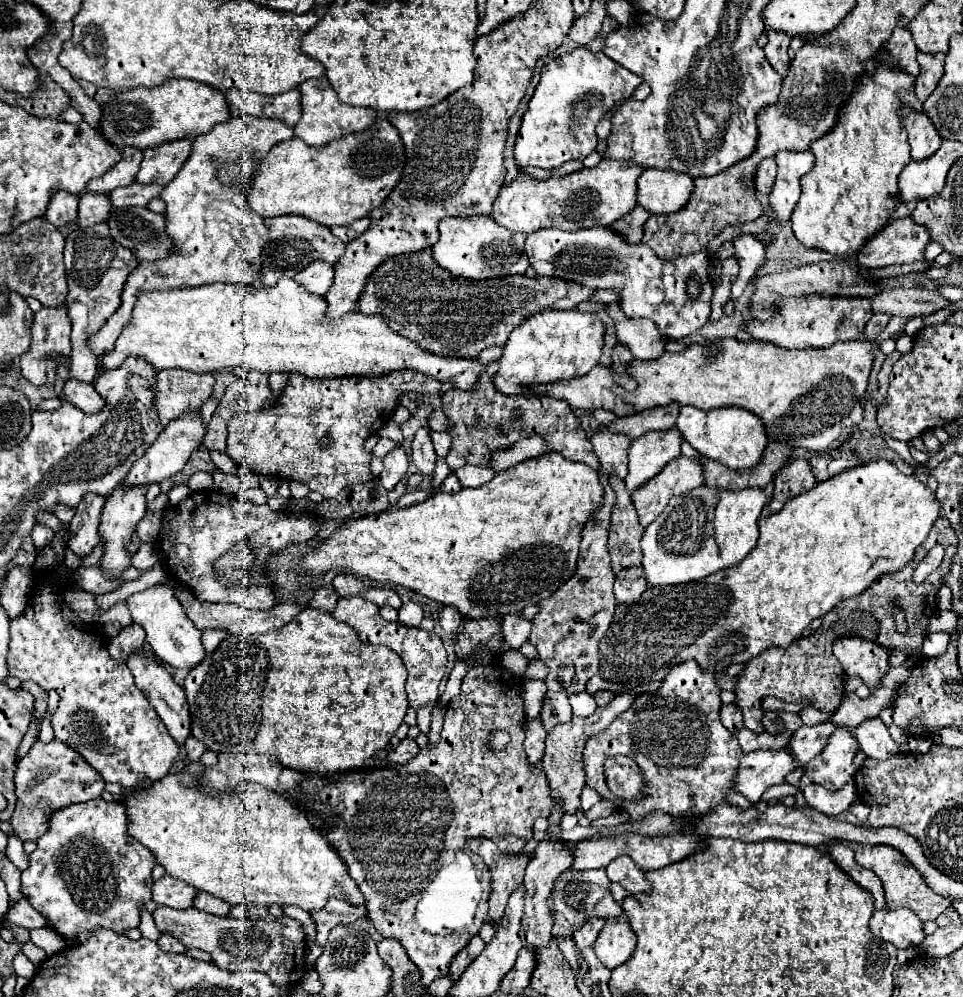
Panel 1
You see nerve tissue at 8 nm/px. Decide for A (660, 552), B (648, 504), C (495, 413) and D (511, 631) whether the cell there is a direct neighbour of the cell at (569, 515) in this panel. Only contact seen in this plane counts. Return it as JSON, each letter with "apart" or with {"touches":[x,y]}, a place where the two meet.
{"A":"apart","B":"apart","C":{"touches":[573,460]},"D":{"touches":[509,613]}}

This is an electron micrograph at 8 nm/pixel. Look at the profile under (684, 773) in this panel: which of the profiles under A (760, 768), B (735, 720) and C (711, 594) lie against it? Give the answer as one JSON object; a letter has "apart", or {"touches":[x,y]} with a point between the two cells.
{"A":{"touches":[736,773]},"B":{"touches":[722,723]},"C":{"touches":[697,665]}}

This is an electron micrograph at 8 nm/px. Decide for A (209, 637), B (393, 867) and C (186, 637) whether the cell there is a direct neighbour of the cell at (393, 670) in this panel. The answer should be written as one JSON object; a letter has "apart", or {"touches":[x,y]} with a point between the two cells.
{"A":{"touches":[219,644]},"B":{"touches":[269,755]},"C":{"touches":[198,663]}}

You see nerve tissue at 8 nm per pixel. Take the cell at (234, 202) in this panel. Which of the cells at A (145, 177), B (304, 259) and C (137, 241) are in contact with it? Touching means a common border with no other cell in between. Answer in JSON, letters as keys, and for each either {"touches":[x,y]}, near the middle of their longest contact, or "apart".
{"A":{"touches":[183,164]},"B":{"touches":[264,249]},"C":{"touches":[169,246]}}

